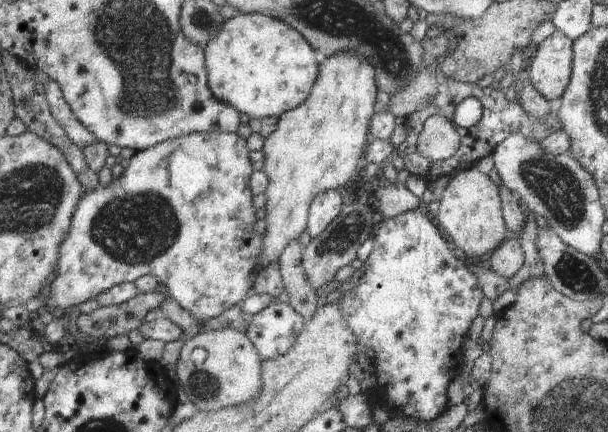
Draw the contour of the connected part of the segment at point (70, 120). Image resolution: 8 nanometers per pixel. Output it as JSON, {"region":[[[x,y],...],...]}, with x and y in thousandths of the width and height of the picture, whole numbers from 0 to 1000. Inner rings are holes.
{"region":[[[90,188],[74,192],[77,206],[72,225],[77,229],[79,243],[86,259],[90,282],[97,287],[105,310],[127,338],[140,345],[143,338],[151,338],[160,326],[160,319],[120,264],[117,248],[105,229],[100,201]]]}

